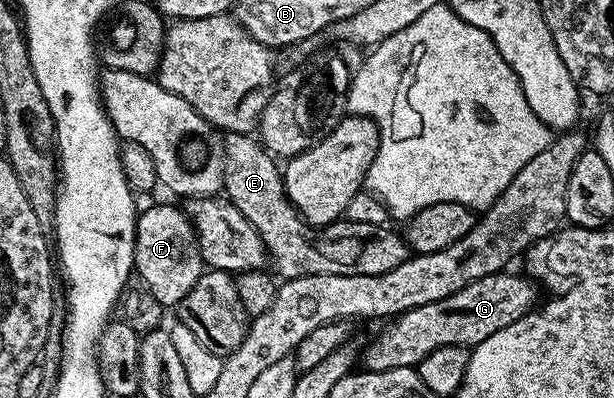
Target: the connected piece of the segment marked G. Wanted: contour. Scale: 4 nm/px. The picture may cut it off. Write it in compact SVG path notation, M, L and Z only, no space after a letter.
M500 272L498 274L487 274L484 278L478 278L465 288L453 292L453 296L445 296L445 300L437 300L433 304L414 306L412 310L406 310L404 314L398 315L386 323L387 326L364 350L361 350L361 366L364 370L373 372L389 372L393 368L418 367L429 352L437 352L437 348L446 346L465 346L474 348L483 342L493 332L501 332L509 324L521 320L530 314L535 302L535 290L537 286L530 277L519 274L507 274L511 272Z

